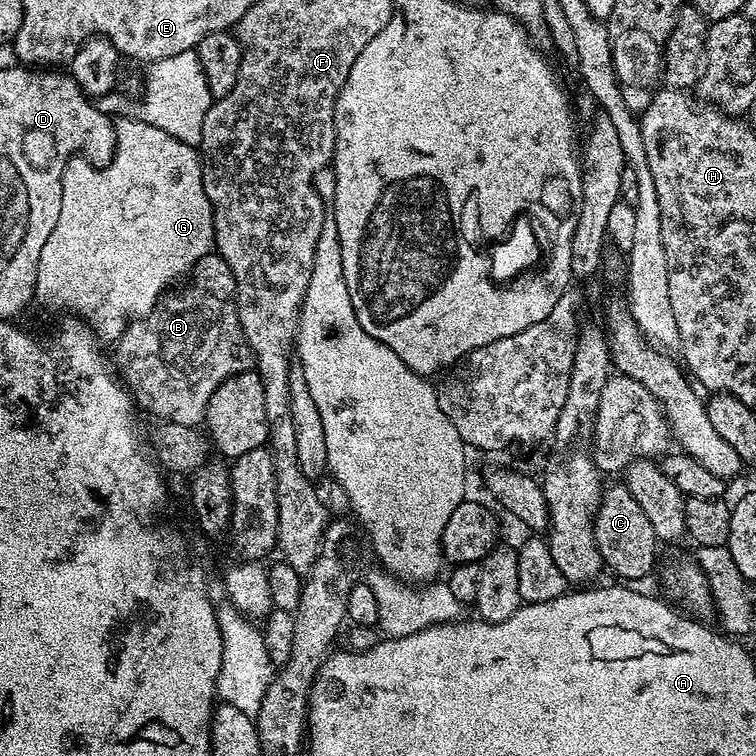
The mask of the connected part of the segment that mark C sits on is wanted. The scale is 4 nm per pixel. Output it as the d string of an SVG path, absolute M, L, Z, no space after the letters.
M617 482L613 488L605 487L600 494L600 504L594 518L594 538L598 542L603 567L617 572L624 582L641 579L650 575L656 567L656 547L658 541L650 518L646 518L642 506L634 502L634 494L623 483Z

